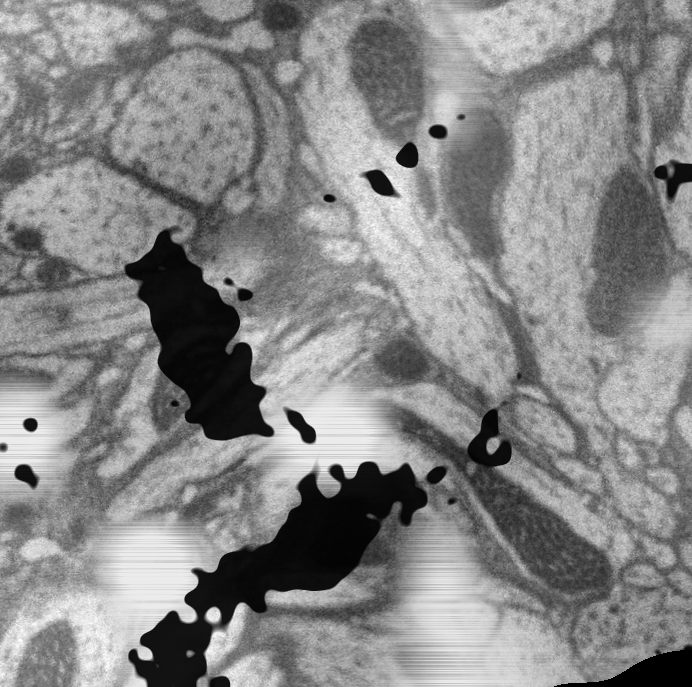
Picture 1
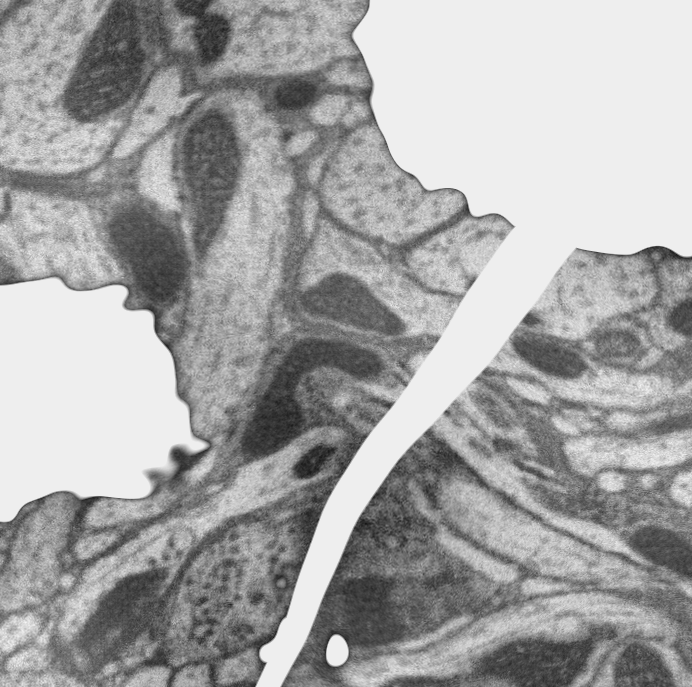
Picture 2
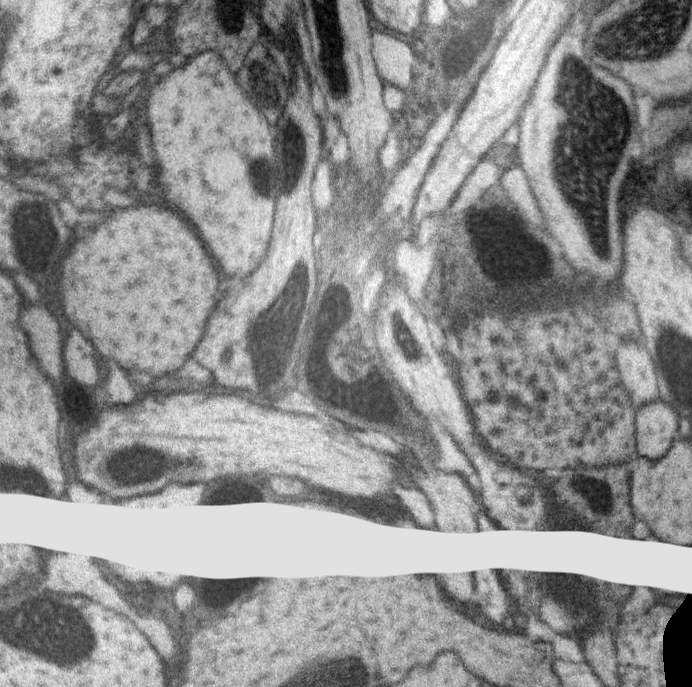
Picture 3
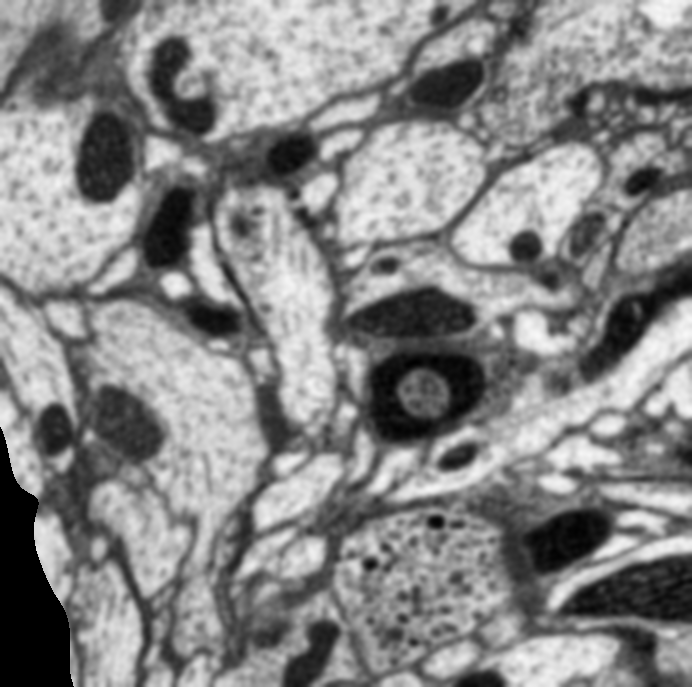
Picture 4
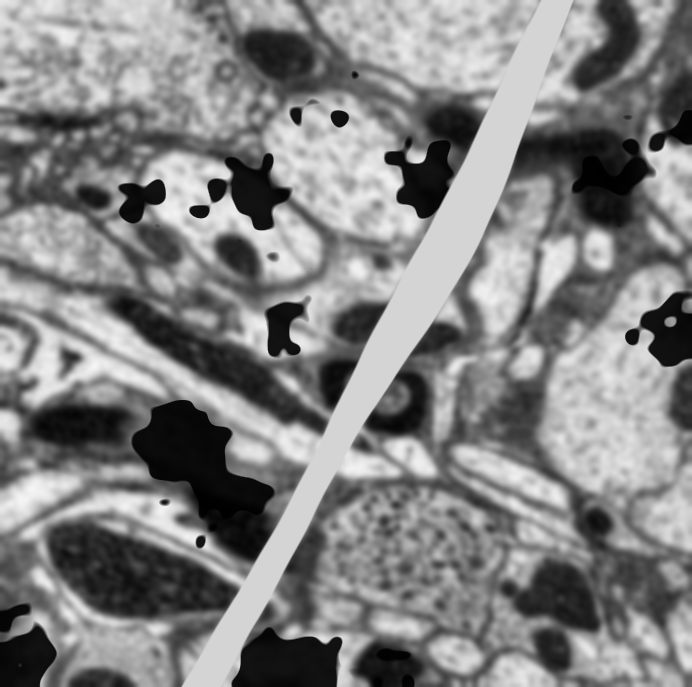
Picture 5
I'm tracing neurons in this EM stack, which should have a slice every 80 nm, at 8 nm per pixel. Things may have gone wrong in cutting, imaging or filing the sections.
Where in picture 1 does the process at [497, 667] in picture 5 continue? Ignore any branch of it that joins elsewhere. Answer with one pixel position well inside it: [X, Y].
[527, 660]

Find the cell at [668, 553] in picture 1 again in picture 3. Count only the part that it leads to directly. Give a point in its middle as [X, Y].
[580, 685]

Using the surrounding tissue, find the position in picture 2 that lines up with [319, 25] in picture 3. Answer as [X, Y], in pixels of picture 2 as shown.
[673, 417]

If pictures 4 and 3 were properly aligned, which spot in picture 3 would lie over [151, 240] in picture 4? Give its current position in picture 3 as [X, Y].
[142, 607]

